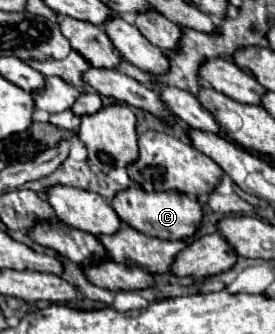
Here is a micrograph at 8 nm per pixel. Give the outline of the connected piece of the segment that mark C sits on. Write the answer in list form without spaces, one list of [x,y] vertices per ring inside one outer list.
[[[125,189],[115,195],[111,205],[127,225],[131,225],[133,229],[137,229],[145,235],[157,237],[157,239],[175,241],[175,239],[193,237],[201,229],[201,221],[203,221],[201,203],[197,199],[191,199],[185,193],[177,193],[177,191],[147,193],[143,189]]]

